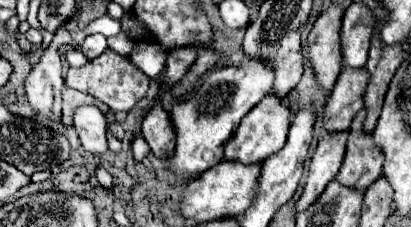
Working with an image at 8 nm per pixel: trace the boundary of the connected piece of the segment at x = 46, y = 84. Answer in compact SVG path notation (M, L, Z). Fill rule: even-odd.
M60 28L54 34L54 40L44 50L40 62L32 68L26 78L26 94L30 106L36 110L38 116L48 116L50 120L62 120L62 58L58 48L70 42L68 30Z

